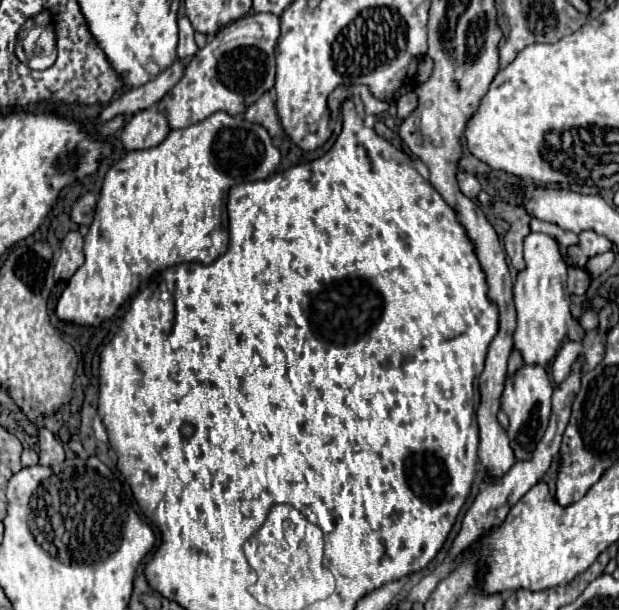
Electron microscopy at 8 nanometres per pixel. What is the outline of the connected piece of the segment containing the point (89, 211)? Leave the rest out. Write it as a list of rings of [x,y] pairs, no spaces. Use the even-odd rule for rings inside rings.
[[[85,193],[81,199],[77,199],[77,203],[71,209],[71,219],[77,225],[91,225],[93,215],[95,215],[95,203],[97,197],[93,193]]]

